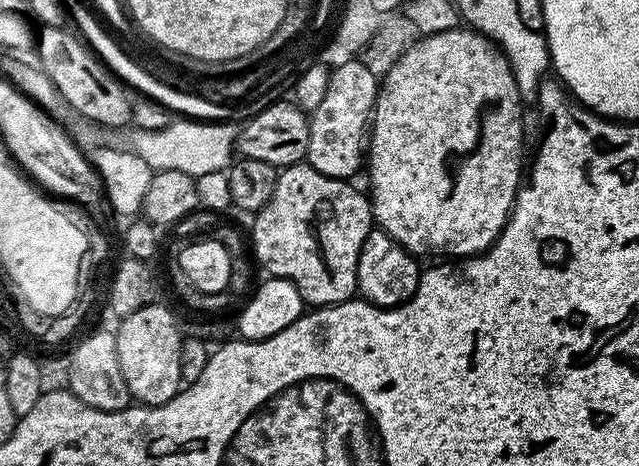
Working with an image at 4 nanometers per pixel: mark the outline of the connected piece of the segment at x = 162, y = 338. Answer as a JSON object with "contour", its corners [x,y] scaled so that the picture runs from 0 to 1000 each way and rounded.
{"contour":[[[224,657],[214,670],[191,685],[186,708],[178,710],[183,738],[183,773],[189,781],[189,807],[202,833],[207,856],[225,871],[255,871],[283,835],[280,809],[280,736],[275,676],[268,676],[255,657]]]}

